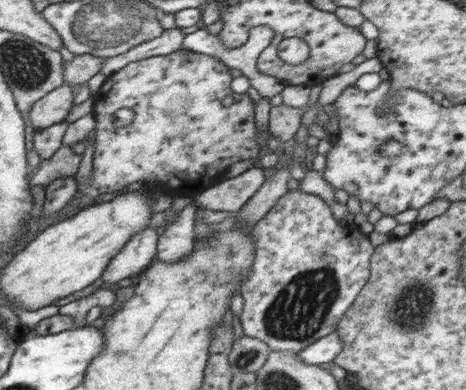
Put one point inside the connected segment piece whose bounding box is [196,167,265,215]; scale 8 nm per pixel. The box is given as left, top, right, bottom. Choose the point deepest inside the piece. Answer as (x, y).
(230, 195)

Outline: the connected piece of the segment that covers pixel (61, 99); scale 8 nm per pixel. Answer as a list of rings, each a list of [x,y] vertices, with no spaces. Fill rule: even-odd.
[[[67,83],[54,89],[30,108],[27,114],[29,124],[35,131],[64,122],[74,106],[74,98],[72,86]]]

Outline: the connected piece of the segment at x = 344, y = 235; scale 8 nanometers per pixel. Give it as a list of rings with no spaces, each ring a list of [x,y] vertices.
[[[292,190],[281,196],[253,226],[251,235],[255,262],[250,267],[251,271],[243,276],[240,288],[244,308],[239,319],[244,336],[265,342],[271,351],[296,353],[333,333],[369,279],[375,247],[368,234],[360,231],[355,224],[341,226],[323,198]]]

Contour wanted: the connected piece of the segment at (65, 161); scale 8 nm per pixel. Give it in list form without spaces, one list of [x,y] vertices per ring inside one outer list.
[[[63,144],[50,160],[42,160],[40,170],[30,180],[32,186],[47,187],[61,177],[75,177],[78,173],[82,155],[76,154],[71,146]]]

